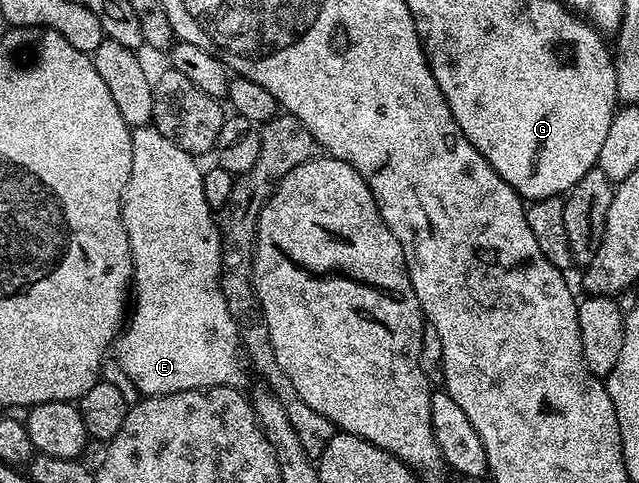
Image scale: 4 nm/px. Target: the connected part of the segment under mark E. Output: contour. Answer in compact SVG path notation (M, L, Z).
M145 126L143 128L132 129L132 165L130 166L130 178L126 182L126 190L122 194L122 218L124 219L124 229L128 235L128 241L130 242L130 250L132 251L132 284L134 285L134 299L130 304L130 311L126 316L126 323L123 325L122 331L117 335L114 341L114 363L118 366L122 366L122 374L127 374L130 377L130 382L134 382L136 391L140 393L141 397L145 396L165 396L166 394L178 394L179 392L185 392L186 390L203 390L206 388L240 388L243 385L244 380L244 364L240 361L242 357L242 345L240 342L240 331L238 326L234 322L234 318L230 318L230 310L226 310L226 298L224 297L224 291L220 285L220 267L222 266L222 242L220 241L220 226L217 217L214 215L214 209L212 209L207 200L206 194L202 190L202 182L204 181L204 172L202 168L199 168L197 157L192 156L186 150L182 150L182 146L174 146L174 142L170 142L170 138L166 138L161 132L155 128L155 126Z

